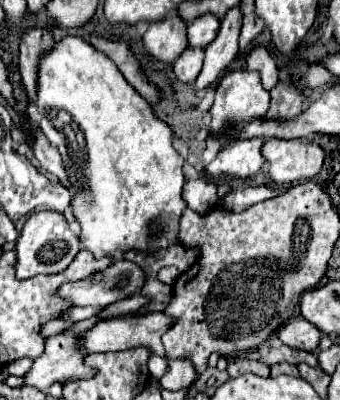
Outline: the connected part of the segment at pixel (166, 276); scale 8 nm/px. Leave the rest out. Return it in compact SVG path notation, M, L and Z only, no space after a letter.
M164 266L160 272L158 272L158 278L166 284L174 284L176 278L180 276L180 270L176 266Z

